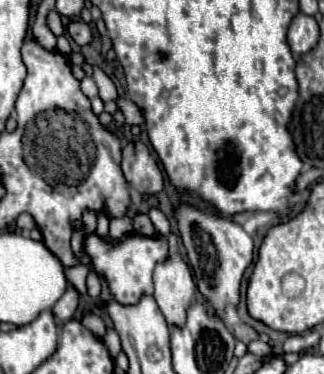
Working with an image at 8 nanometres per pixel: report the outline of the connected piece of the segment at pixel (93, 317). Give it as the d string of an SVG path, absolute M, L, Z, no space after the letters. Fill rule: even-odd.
M85 314L85 316L81 318L81 324L83 324L91 334L95 334L99 340L103 340L103 336L105 336L105 324L103 324L103 320L101 320L97 314Z

